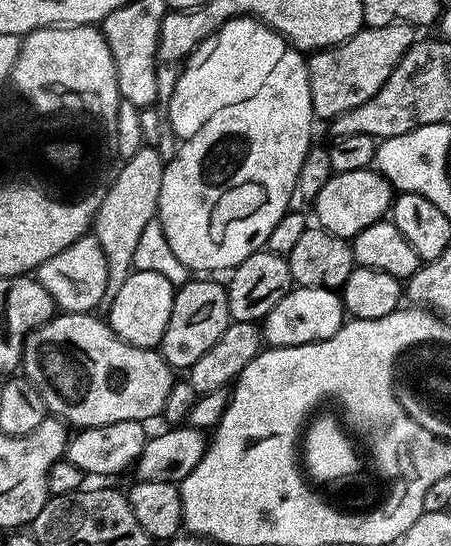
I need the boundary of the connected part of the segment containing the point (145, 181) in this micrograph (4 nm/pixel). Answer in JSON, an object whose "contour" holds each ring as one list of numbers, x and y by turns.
{"contour":[[144,146,134,156,129,157,118,176,113,177,107,193,102,197,101,204,94,216,92,234,100,242,104,250,105,261,108,262,108,281,103,297,98,303,97,313,109,315,112,302,116,300,117,292,133,271,136,245,144,227,157,215,159,194,163,184,164,158,156,152,155,147]]}

